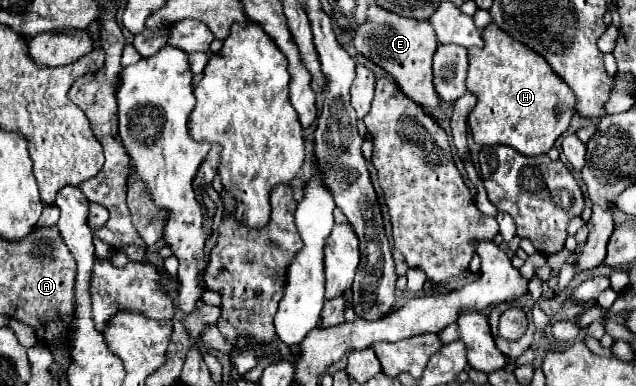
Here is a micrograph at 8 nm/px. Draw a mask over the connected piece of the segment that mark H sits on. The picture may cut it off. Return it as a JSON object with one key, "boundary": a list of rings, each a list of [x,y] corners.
{"boundary":[[[495,23],[483,29],[483,39],[483,49],[469,49],[471,65],[467,75],[469,91],[477,93],[477,105],[467,121],[475,143],[481,147],[511,145],[523,155],[547,153],[555,145],[557,137],[569,127],[569,121],[575,115],[575,95],[571,93],[571,89],[567,89],[567,85],[563,85],[563,81],[559,81],[559,77],[555,77],[555,73],[551,73],[543,57],[533,53],[533,49],[529,49],[527,45],[511,39]]]}

